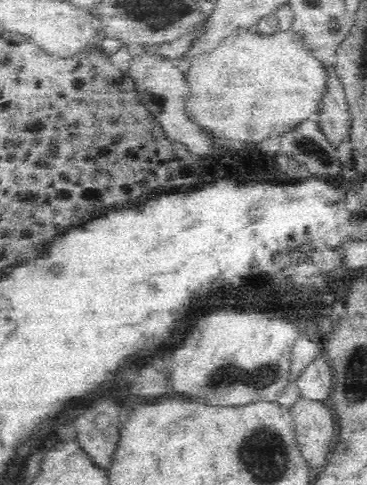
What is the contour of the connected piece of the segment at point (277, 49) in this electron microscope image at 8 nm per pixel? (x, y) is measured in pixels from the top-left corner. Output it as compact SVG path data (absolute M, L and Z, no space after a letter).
M239 31L227 34L210 52L188 61L184 114L208 135L218 139L262 142L272 134L316 114L325 82L324 67L296 33L258 35Z

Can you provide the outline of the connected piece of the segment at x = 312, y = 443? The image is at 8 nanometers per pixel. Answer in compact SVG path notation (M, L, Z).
M299 396L289 407L289 411L293 418L298 448L309 468L323 466L336 437L336 422L332 409L328 408L324 401L308 400Z

